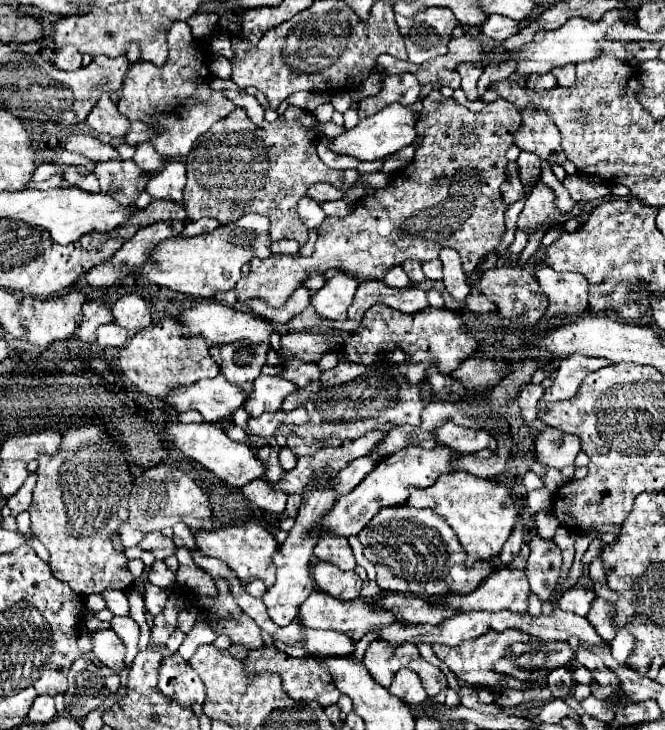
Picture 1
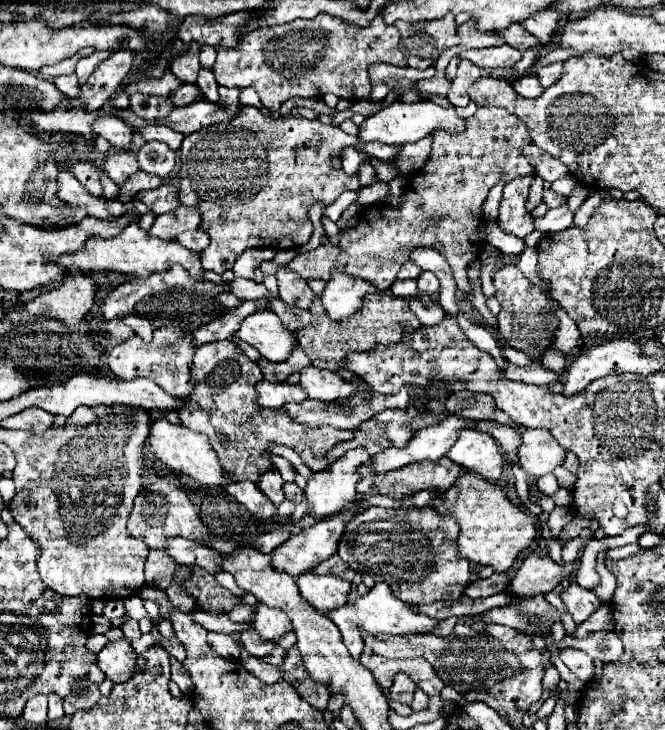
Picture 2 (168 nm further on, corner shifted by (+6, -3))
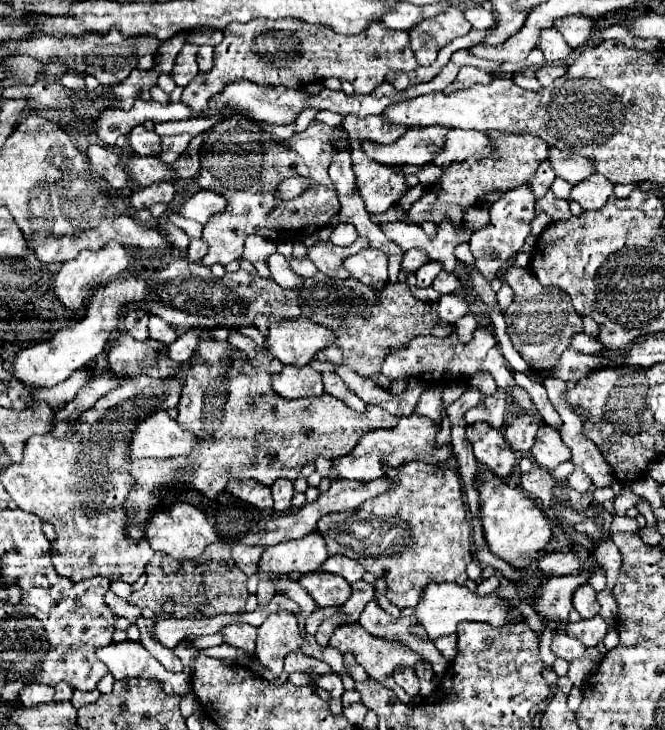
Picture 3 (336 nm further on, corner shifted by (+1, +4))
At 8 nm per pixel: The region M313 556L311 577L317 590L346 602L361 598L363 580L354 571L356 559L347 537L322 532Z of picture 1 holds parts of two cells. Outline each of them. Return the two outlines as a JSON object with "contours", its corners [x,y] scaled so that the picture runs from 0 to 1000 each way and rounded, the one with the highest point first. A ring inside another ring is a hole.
{"contours":[[[[498,727],[484,729],[480,734],[472,748],[471,762],[475,767],[505,774],[505,778],[513,782],[528,782],[537,777],[523,737],[498,730]]],[[[475,767],[469,771],[468,790],[475,807],[498,818],[520,825],[543,819],[546,795],[532,781],[513,782],[499,771]]]]}

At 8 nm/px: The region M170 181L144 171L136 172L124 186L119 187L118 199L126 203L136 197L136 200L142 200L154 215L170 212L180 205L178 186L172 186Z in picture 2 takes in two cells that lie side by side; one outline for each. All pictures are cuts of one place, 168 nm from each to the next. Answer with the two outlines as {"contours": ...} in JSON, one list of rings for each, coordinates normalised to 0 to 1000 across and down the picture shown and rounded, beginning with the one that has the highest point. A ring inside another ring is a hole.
{"contours":[[[[217,234],[205,236],[186,251],[186,255],[179,256],[177,273],[183,278],[198,275],[208,263],[232,259],[238,253],[244,253],[245,248],[239,241],[223,238]]],[[[256,245],[247,247],[244,253],[232,259],[220,259],[205,266],[205,274],[214,274],[232,295],[256,290],[271,281],[268,255],[256,252]]]]}

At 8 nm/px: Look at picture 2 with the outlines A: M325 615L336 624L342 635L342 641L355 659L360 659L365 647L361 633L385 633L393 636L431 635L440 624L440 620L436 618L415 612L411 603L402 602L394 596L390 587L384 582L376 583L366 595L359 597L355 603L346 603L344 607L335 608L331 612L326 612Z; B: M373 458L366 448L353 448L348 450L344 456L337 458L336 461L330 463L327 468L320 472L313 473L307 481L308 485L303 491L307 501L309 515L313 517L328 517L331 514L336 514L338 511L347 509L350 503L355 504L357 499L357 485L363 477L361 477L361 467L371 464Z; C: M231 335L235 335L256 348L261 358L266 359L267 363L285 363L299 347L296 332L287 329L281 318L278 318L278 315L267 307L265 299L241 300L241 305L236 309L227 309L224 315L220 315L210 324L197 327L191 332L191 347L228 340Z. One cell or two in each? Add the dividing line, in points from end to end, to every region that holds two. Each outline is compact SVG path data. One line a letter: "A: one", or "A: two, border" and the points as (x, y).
A: one
B: one
C: two, border (267, 307), (250, 313), (234, 331), (235, 334)

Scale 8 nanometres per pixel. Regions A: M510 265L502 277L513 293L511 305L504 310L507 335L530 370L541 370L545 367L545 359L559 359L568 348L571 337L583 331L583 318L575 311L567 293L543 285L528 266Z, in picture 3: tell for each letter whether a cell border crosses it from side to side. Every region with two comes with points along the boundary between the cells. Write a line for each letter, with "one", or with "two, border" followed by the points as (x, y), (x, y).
A: one

